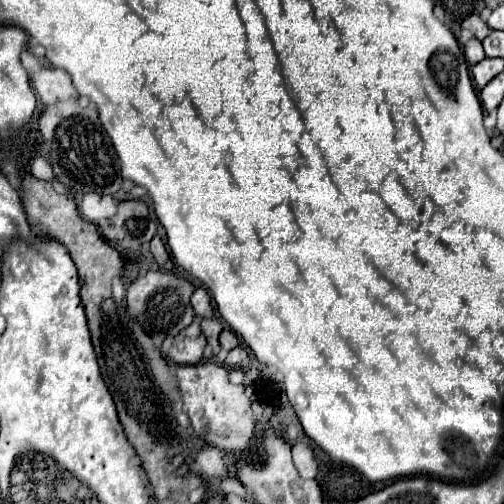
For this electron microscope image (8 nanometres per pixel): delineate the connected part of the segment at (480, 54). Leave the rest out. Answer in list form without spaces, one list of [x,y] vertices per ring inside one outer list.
[[[472,38],[466,46],[464,46],[464,56],[466,56],[466,62],[468,64],[478,64],[482,58],[484,58],[484,48],[482,48],[482,42]]]

